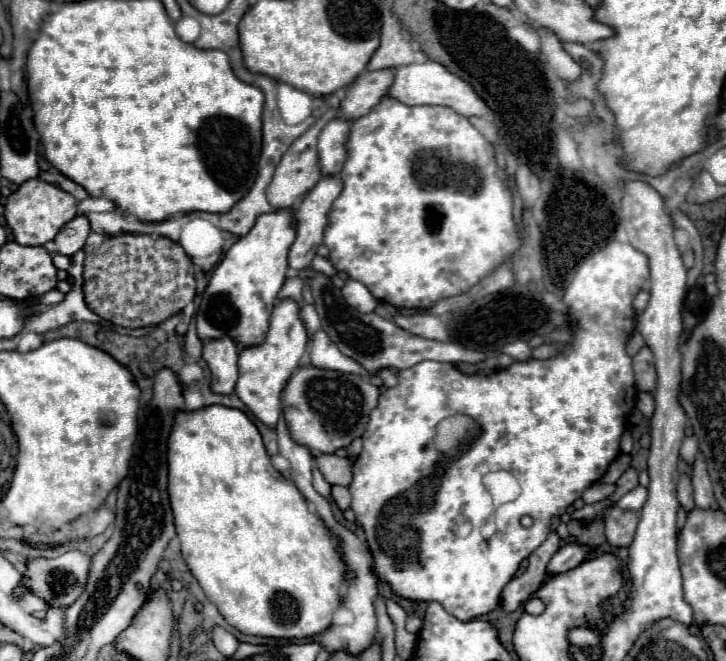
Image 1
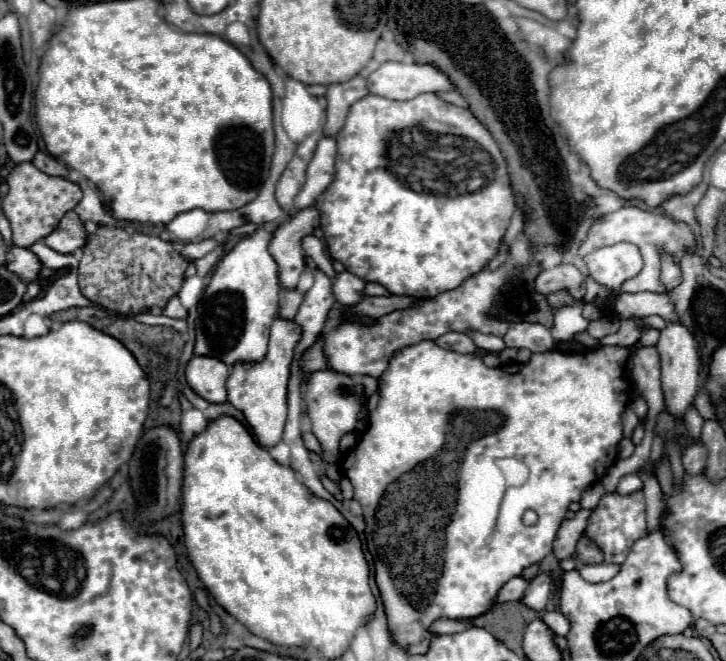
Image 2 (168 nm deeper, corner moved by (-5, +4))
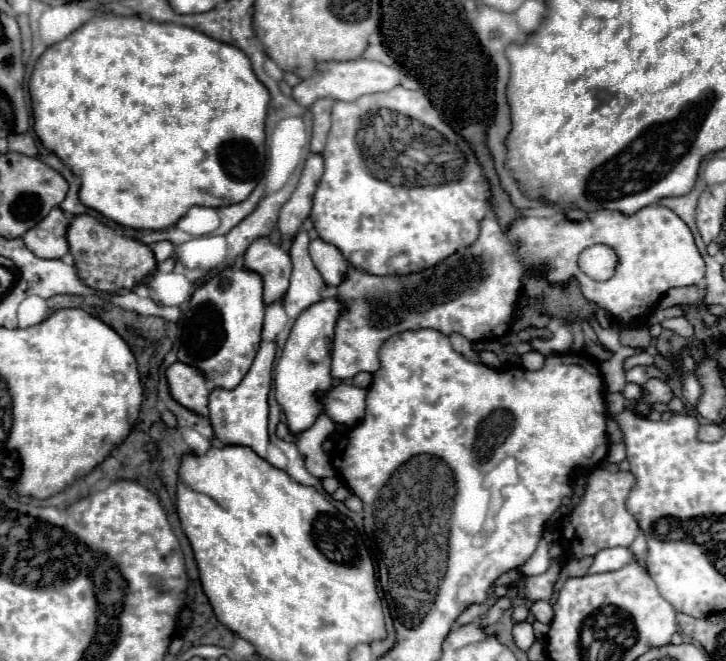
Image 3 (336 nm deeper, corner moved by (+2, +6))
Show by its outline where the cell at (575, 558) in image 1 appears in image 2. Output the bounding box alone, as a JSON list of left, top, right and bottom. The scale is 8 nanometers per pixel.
[520,574,552,612]

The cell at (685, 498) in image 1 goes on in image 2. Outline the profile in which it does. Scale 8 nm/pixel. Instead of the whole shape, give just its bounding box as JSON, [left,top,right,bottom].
[682,442,708,474]

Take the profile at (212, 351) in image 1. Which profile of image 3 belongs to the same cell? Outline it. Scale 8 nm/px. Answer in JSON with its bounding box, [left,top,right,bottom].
[167,362,209,416]

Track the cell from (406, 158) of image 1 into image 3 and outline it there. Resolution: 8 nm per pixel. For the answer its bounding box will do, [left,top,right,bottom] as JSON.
[311,86,493,274]

